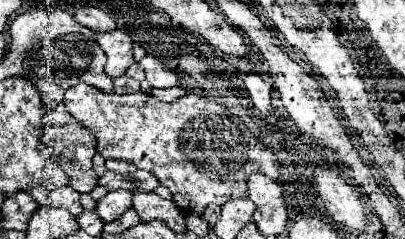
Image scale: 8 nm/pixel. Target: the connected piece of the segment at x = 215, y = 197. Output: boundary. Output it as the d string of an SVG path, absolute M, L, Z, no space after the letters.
M77 83L77 87L69 87L63 99L67 111L93 135L97 137L97 153L105 159L125 159L131 161L137 169L151 171L161 185L165 185L173 193L173 201L181 211L203 215L207 205L225 205L231 199L247 199L249 197L247 177L251 173L263 173L267 177L279 179L281 167L277 155L267 149L255 135L249 133L247 125L241 117L233 115L225 105L217 103L213 97L187 93L173 103L163 103L155 99L145 99L145 93L103 93L87 83Z

